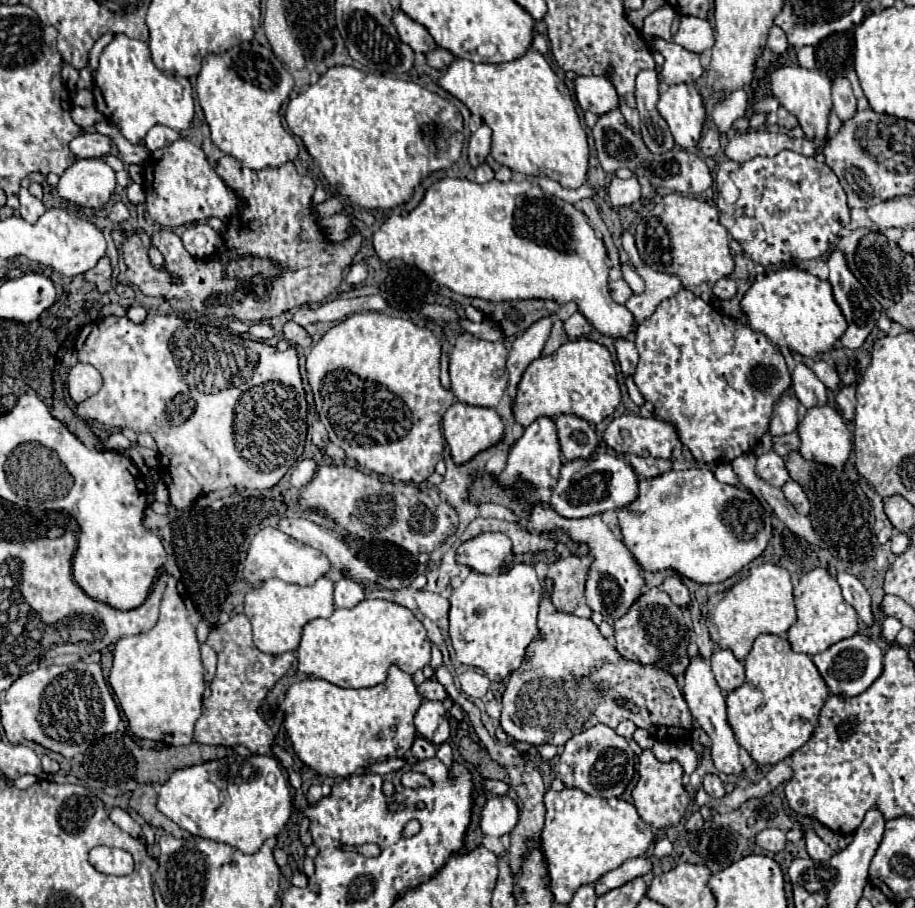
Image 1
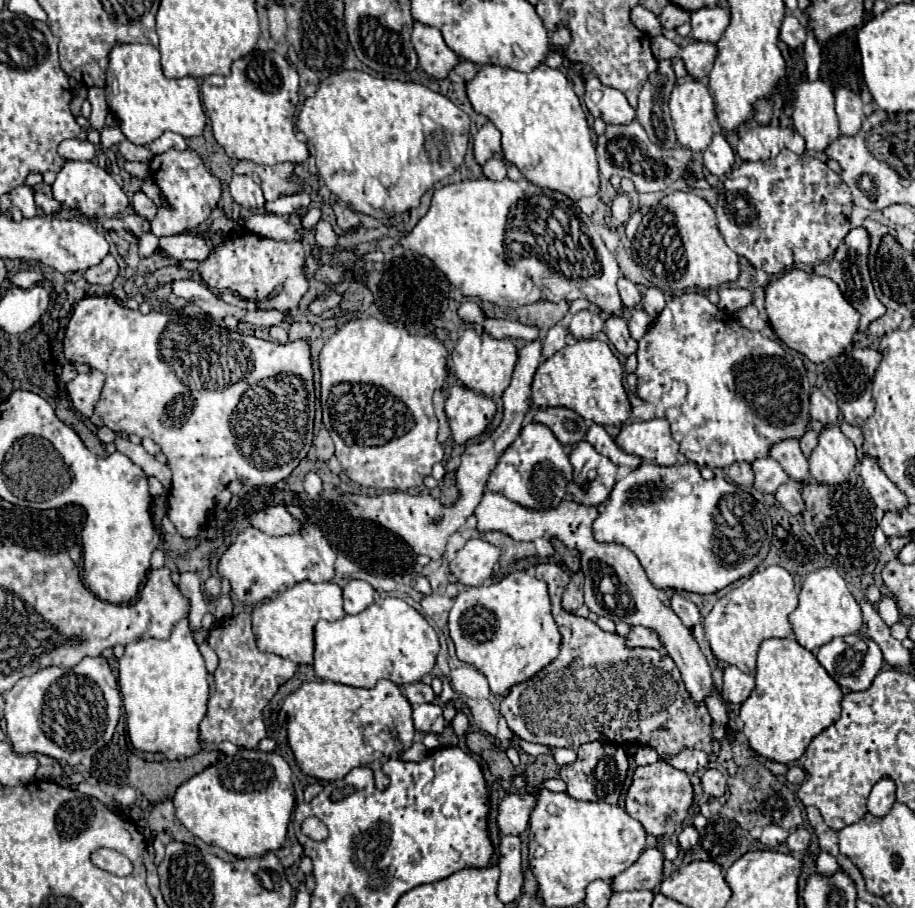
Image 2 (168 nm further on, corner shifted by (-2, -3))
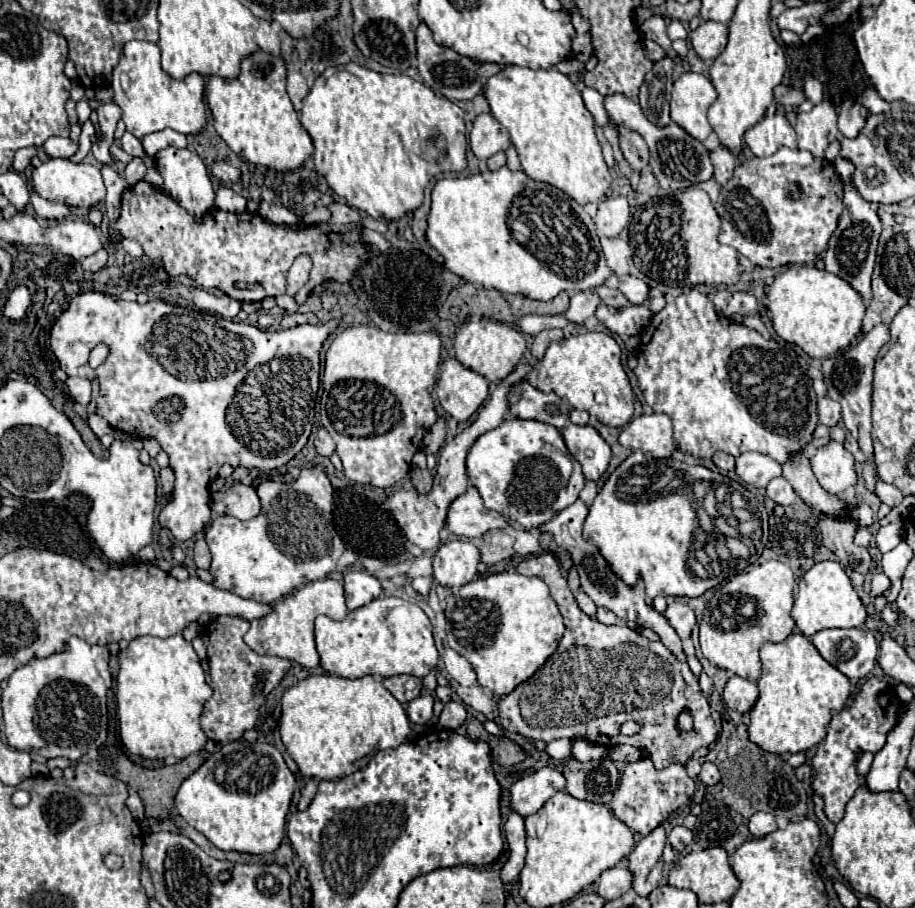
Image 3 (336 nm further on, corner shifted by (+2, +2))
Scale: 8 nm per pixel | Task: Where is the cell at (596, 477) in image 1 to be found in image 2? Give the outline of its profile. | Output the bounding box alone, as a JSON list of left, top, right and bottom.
[568,440,616,506]

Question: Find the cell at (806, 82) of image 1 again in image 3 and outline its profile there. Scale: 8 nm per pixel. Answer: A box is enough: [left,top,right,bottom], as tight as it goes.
[794,99,838,159]

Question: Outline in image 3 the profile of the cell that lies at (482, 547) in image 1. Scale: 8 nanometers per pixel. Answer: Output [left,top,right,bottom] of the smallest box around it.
[434,539,480,587]

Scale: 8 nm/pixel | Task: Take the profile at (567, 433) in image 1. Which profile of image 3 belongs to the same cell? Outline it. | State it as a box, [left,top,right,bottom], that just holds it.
[508,381,570,429]

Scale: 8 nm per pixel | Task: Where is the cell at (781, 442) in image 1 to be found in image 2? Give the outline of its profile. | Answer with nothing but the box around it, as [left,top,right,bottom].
[800,430,818,456]

